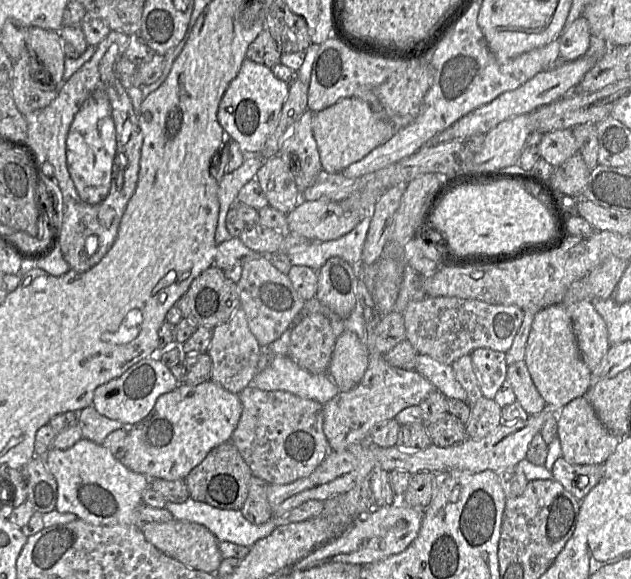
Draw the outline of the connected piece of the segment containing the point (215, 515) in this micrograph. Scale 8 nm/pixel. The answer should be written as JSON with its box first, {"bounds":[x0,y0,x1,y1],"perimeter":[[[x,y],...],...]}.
{"bounds":[165,497,288,547],"perimeter":[[[191,497],[183,503],[167,502],[165,509],[168,510],[176,520],[203,525],[219,542],[232,542],[246,547],[251,547],[258,540],[270,535],[279,525],[288,522],[285,518],[271,517],[264,524],[255,525],[247,521],[240,510],[216,508],[205,502],[194,500]]]}

